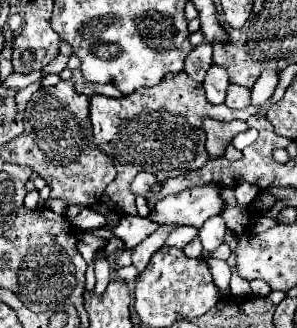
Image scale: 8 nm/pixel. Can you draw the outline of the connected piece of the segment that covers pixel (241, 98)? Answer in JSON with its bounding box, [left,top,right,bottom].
[225,84,251,108]

